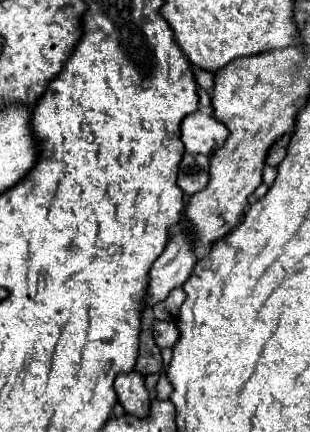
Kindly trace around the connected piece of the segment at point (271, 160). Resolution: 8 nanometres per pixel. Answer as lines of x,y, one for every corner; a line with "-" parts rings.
284,134
284,136
280,136
280,138
270,146
268,156
266,156
266,164
268,164
268,166
274,166
274,168
276,168
276,166
284,160
288,142
290,142
290,134

